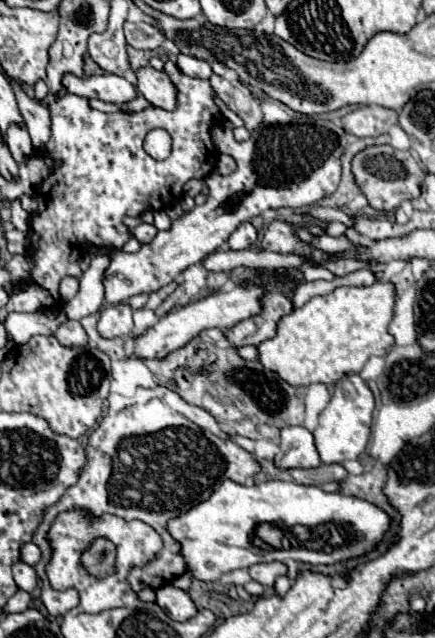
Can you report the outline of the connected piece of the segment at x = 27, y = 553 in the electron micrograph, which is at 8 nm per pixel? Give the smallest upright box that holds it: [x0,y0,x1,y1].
[21,543,41,567]

